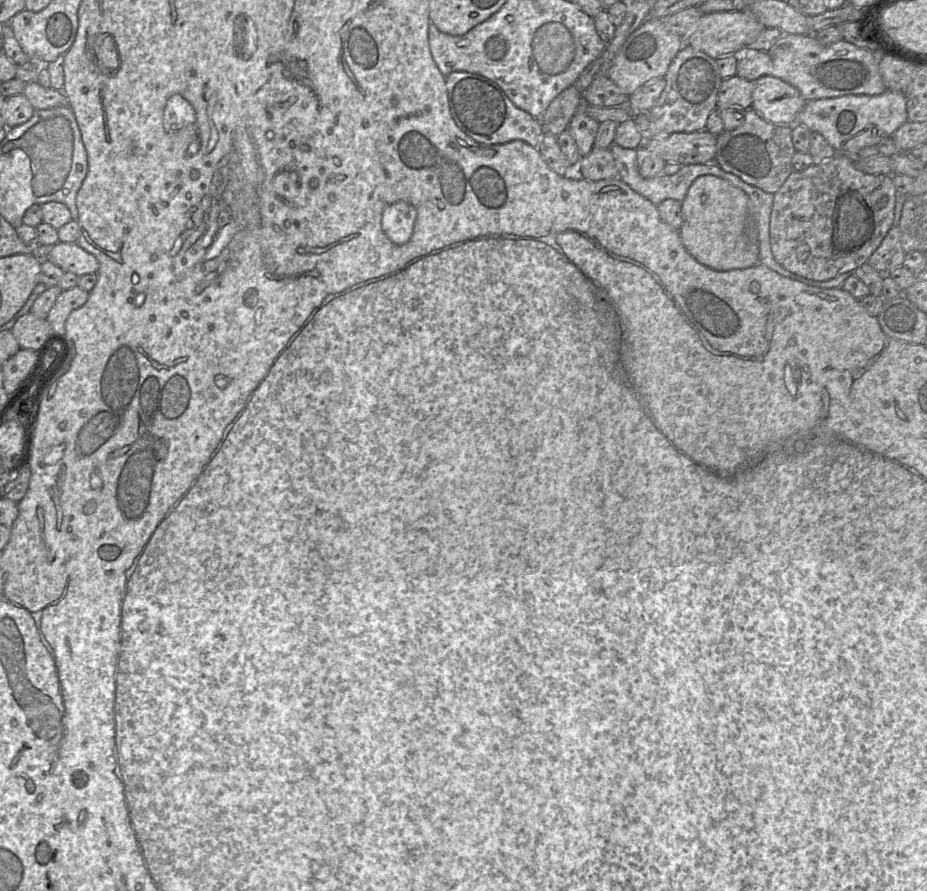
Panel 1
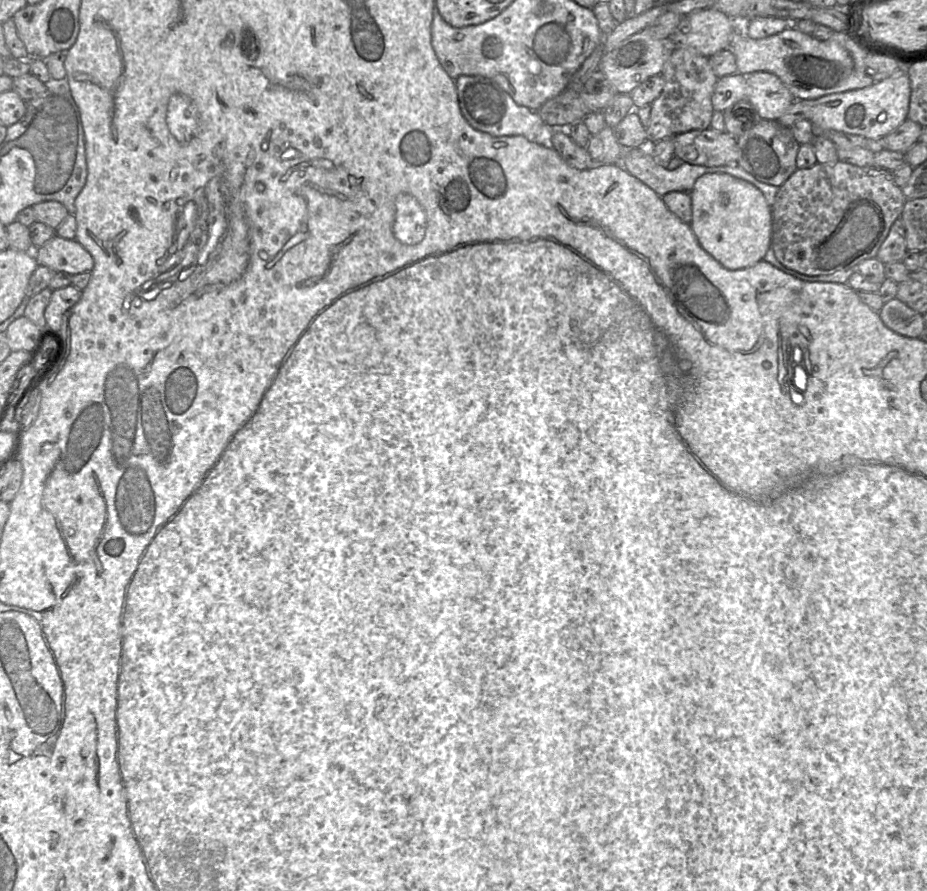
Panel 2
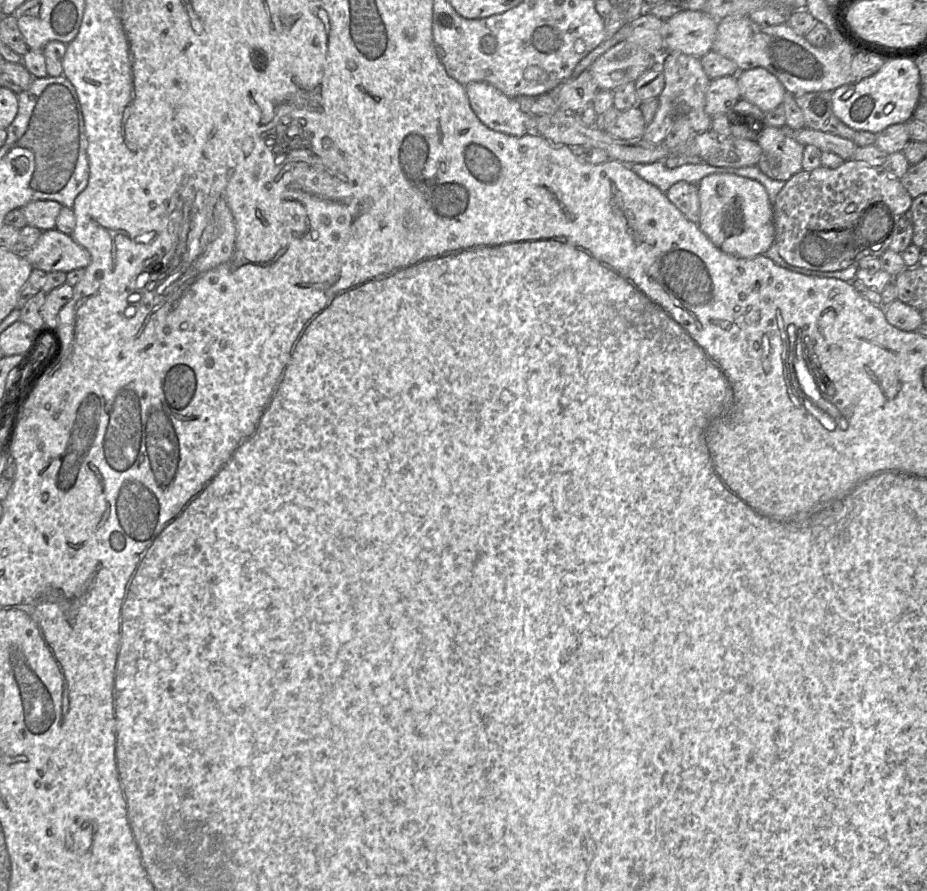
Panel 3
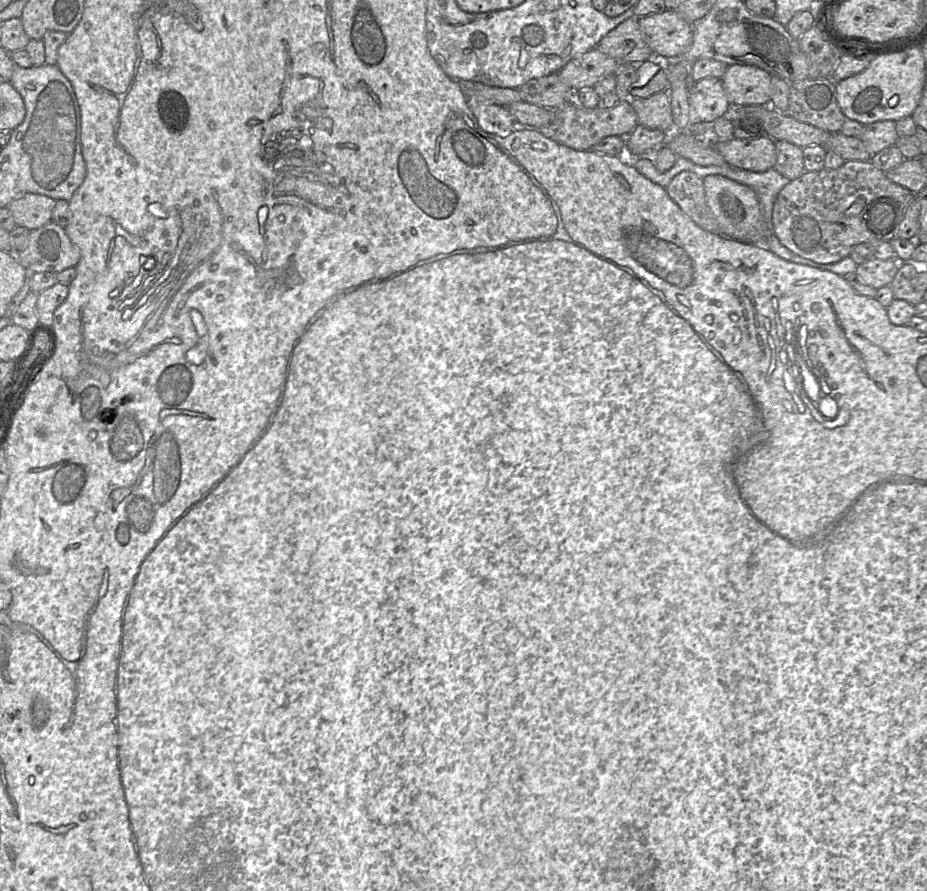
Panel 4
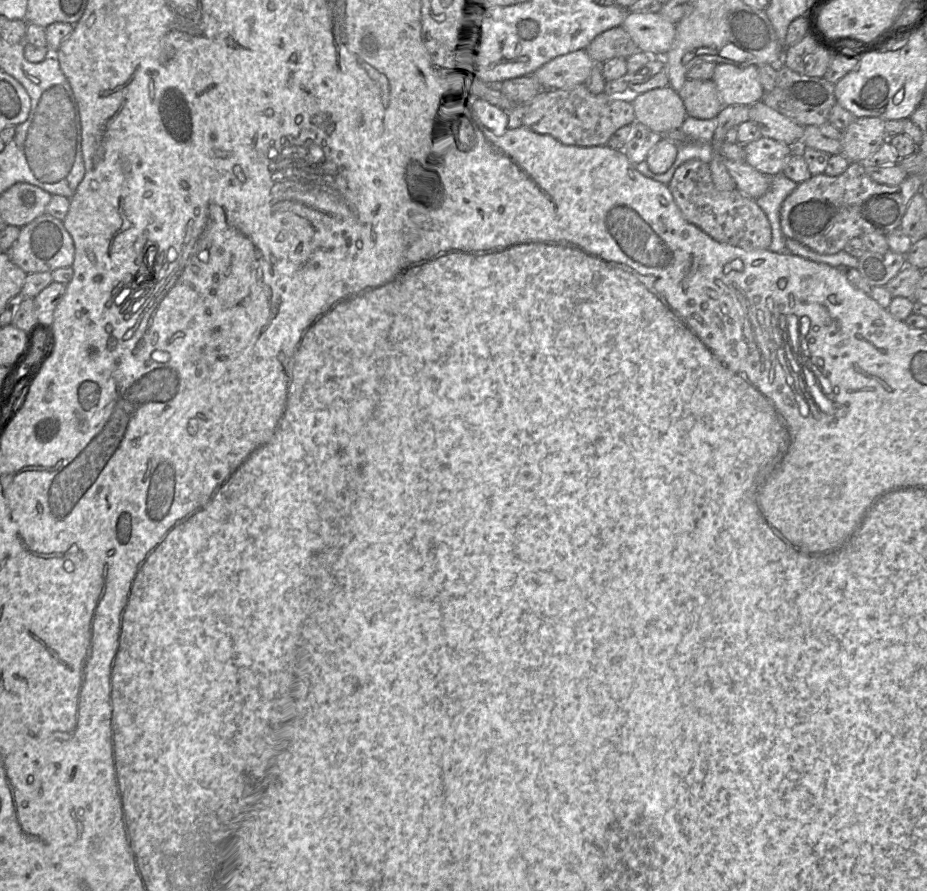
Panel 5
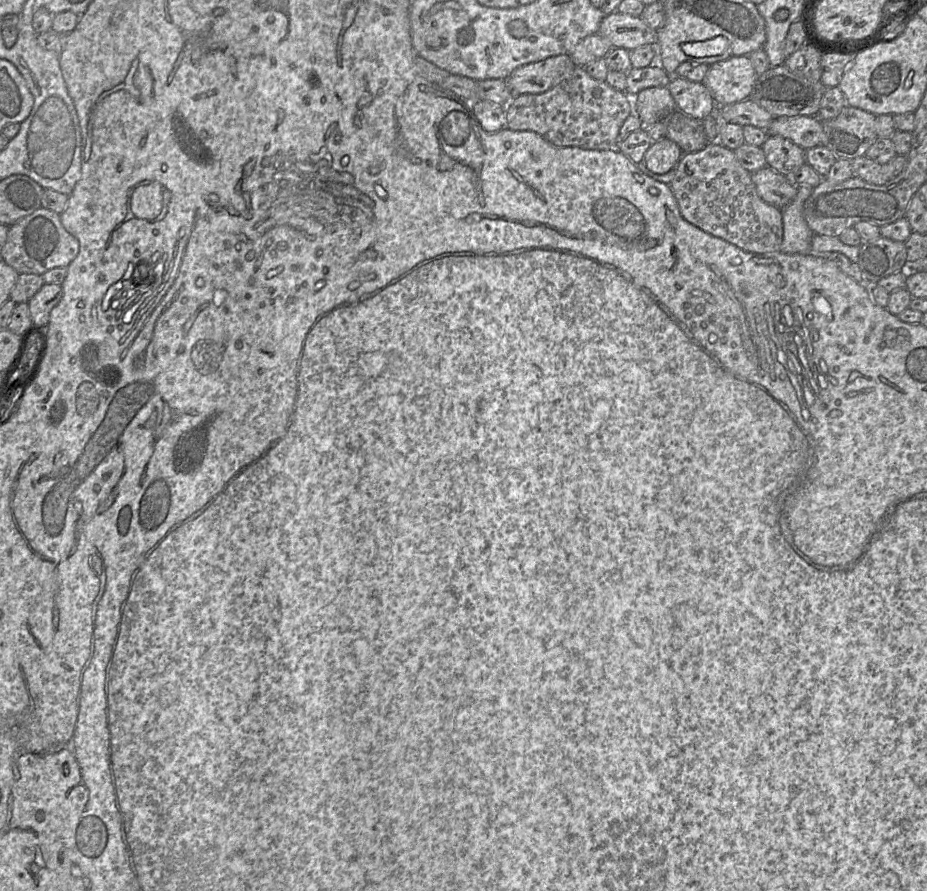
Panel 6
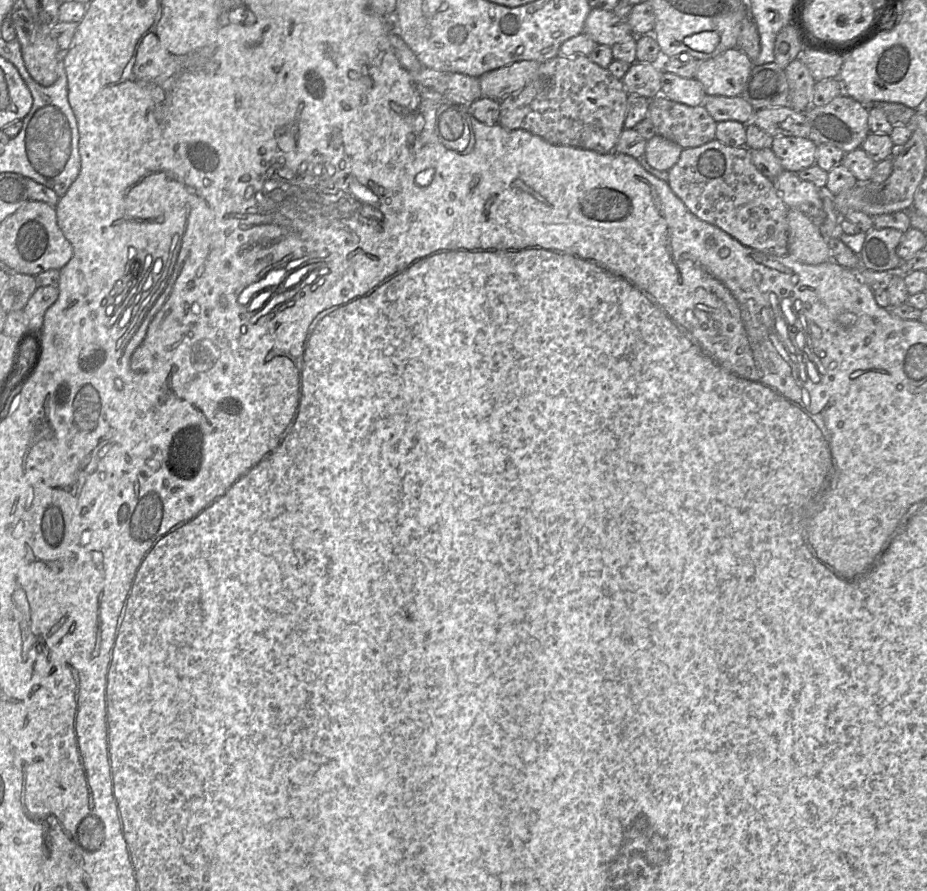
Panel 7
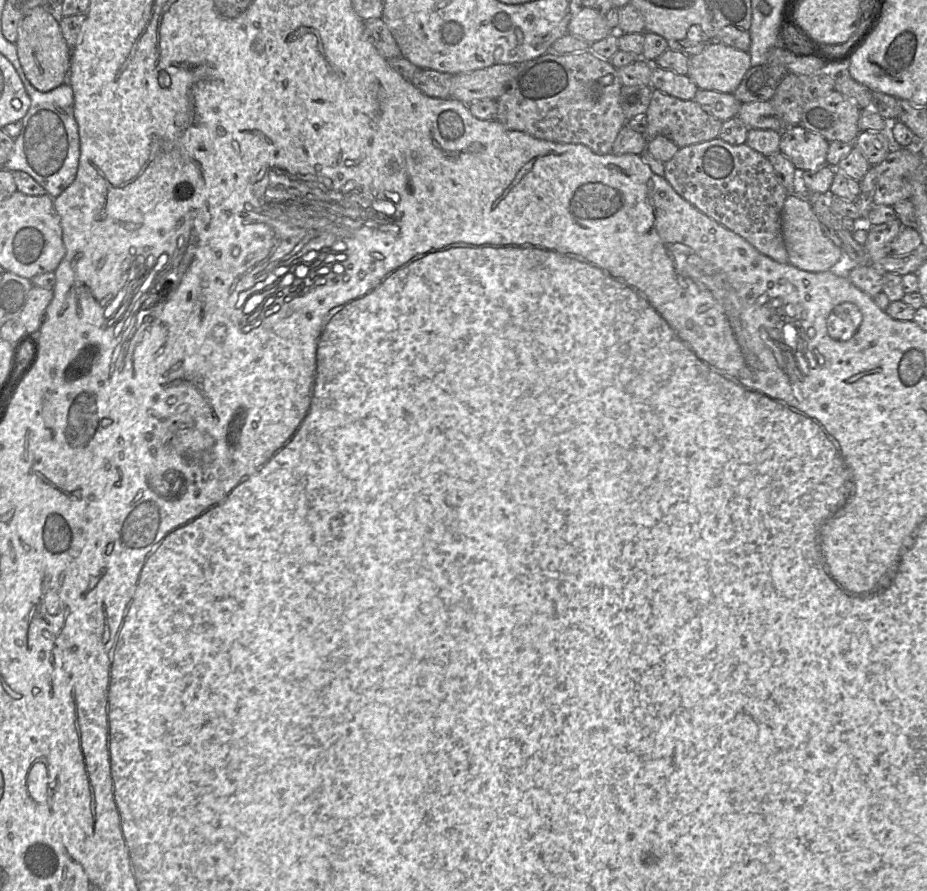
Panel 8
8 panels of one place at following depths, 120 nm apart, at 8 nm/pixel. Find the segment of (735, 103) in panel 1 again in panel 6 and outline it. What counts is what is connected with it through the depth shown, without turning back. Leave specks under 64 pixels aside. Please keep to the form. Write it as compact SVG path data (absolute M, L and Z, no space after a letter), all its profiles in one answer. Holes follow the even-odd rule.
M672 76L667 87L676 103L676 108L690 117L703 121L713 115L719 107L716 106L709 89L702 82Z

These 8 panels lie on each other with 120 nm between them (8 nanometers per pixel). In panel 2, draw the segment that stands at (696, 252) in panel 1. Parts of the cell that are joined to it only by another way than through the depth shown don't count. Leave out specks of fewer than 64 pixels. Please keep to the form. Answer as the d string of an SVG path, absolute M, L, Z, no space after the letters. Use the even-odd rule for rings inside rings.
M725 173L699 177L690 192L691 229L699 244L729 270L754 266L764 259L772 242L772 207L751 183Z

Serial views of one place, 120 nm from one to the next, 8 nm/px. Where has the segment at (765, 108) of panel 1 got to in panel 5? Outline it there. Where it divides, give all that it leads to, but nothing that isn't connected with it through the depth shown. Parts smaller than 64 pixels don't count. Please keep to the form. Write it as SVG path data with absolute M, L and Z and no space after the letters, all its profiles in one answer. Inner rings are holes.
M716 64L712 80L723 106L751 106L762 100L765 91L759 80L758 69L753 64Z

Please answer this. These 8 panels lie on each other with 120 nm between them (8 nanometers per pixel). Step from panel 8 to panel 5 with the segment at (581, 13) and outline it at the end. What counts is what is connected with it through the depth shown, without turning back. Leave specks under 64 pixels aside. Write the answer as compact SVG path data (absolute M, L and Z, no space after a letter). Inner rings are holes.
M628 13L622 27L644 53L667 54L676 32L676 24L660 13Z

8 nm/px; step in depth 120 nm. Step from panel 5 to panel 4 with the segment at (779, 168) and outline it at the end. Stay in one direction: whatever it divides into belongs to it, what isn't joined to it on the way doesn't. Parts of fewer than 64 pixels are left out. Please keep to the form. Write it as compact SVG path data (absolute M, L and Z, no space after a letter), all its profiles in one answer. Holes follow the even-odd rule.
M765 135L753 139L715 141L713 144L729 166L752 172L765 172L773 169L776 163L775 143L775 140Z

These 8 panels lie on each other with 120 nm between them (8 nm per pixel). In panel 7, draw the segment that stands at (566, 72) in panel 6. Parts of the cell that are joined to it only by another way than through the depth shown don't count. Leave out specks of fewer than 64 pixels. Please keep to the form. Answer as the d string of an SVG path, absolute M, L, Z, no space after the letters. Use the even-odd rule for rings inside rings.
M535 60L518 61L484 73L478 78L482 97L501 101L519 91L530 81L539 65Z

